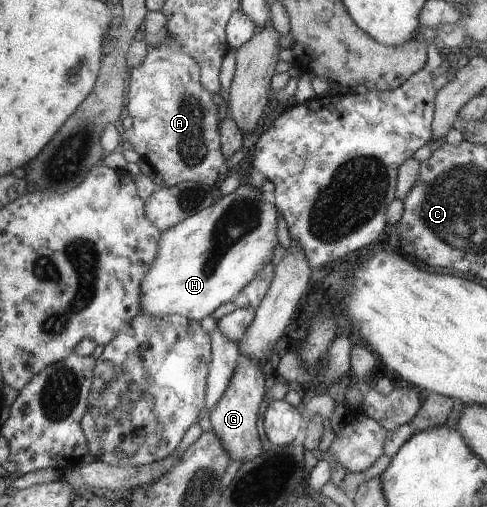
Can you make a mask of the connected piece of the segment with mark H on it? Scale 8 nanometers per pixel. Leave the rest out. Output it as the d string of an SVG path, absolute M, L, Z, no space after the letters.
M249 179L229 194L221 195L207 208L193 213L159 234L157 252L138 290L139 313L147 315L173 314L186 320L201 321L221 304L239 293L247 282L270 261L277 244L277 209L269 196L251 186Z

